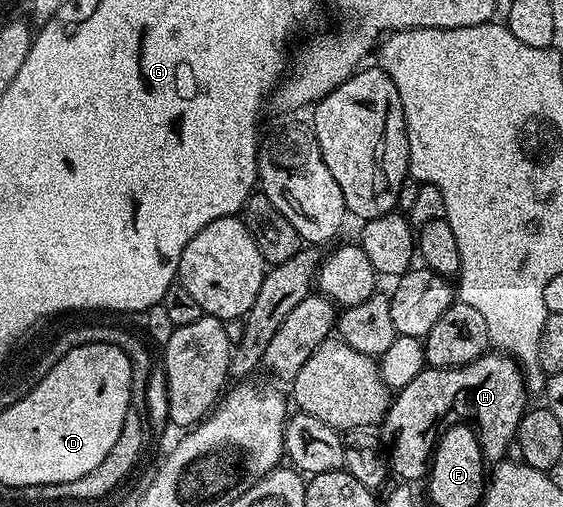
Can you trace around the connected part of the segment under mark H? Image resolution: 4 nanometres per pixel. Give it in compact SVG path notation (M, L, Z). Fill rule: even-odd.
M492 350L461 368L429 368L395 393L382 421L382 440L393 477L420 482L427 477L436 443L448 428L465 423L476 429L484 459L505 459L506 448L516 438L520 419L526 411L526 385L519 364ZM420 480L420 481L416 481Z

